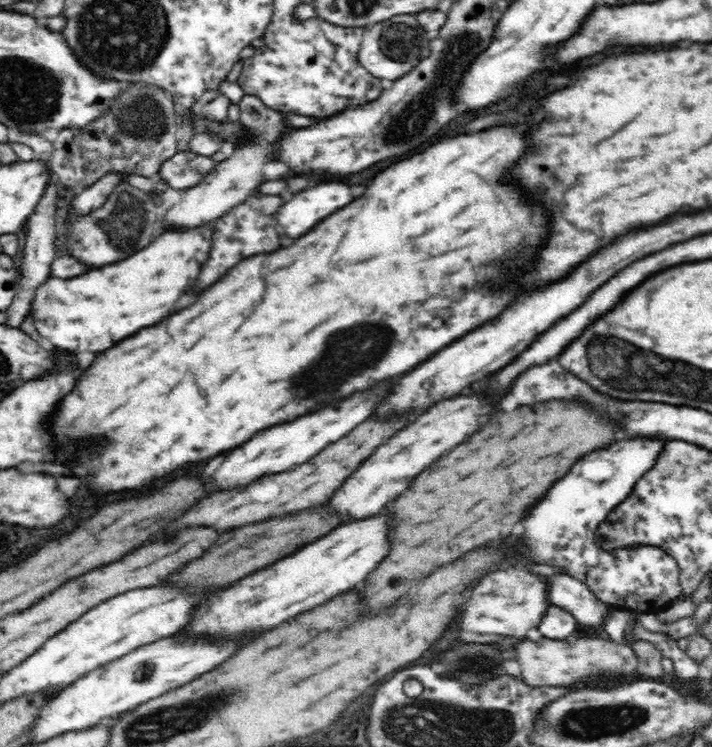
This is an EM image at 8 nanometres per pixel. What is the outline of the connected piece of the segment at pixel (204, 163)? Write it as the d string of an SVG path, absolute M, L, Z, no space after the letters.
M178 151L162 162L157 174L170 188L189 189L197 185L216 163L211 157L192 151Z

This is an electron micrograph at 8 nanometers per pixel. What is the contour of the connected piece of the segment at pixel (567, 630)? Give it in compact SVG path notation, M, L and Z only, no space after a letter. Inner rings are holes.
M550 603L543 612L537 627L542 636L546 636L546 638L566 640L576 630L576 626L579 626L579 624L569 609Z

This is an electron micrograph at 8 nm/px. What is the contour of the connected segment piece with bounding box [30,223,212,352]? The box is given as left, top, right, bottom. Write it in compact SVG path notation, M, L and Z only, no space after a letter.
M208 223L194 228L165 226L158 238L126 260L68 280L49 276L36 289L30 308L36 331L50 340L54 348L102 352L140 328L162 322L170 314L170 308L180 300L182 292L192 288L198 280L198 274L208 260L210 246L212 228Z

